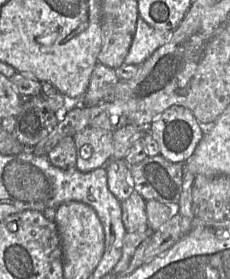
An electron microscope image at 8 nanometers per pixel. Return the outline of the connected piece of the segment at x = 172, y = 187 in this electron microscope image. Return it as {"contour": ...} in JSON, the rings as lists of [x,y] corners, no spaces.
{"contour":[[[160,154],[147,156],[130,167],[134,190],[146,201],[177,204],[183,182],[184,165],[167,161]]]}

